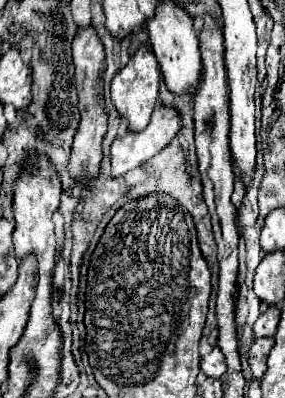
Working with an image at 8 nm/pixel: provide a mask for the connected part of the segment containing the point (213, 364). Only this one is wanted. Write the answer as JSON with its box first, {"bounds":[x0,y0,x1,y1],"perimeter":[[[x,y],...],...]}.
{"bounds":[201,345,225,377],"perimeter":[[[215,345],[207,355],[201,357],[201,371],[207,375],[207,377],[221,377],[225,373],[225,357],[221,353],[221,349]]]}

